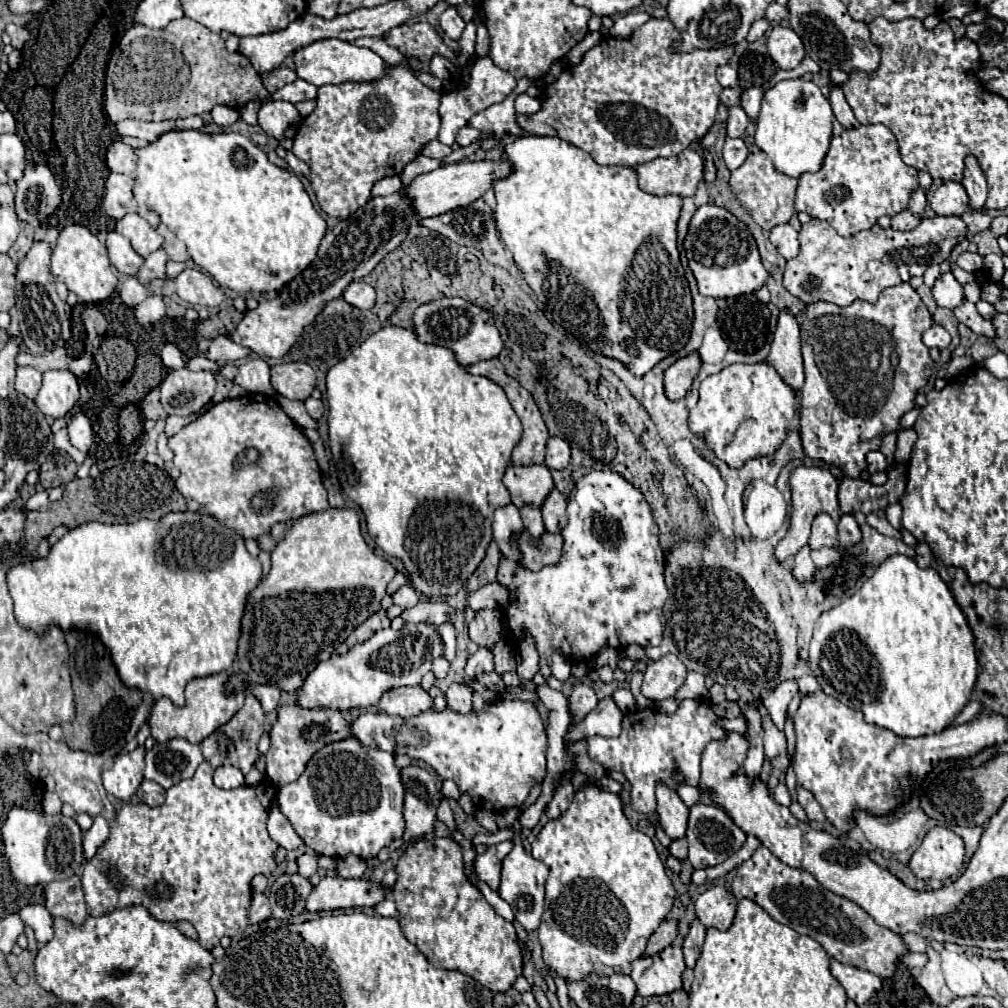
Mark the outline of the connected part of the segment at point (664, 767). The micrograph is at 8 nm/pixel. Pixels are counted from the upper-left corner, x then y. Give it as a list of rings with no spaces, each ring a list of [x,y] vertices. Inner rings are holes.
[[[683,700],[673,714],[663,714],[655,708],[635,710],[625,714],[621,724],[621,736],[603,738],[595,736],[589,742],[589,758],[601,764],[605,770],[621,772],[631,784],[631,808],[641,814],[655,814],[655,786],[663,782],[665,786],[677,790],[675,772],[681,772],[685,784],[699,788],[699,762],[705,746],[713,740],[725,740],[727,730],[721,728],[719,716],[715,714],[715,704],[709,700]]]

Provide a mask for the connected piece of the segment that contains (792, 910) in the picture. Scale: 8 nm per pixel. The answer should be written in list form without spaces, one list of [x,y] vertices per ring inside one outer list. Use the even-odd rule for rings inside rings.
[[[759,846],[753,856],[737,868],[731,890],[737,900],[753,900],[761,908],[765,908],[777,922],[817,940],[823,950],[841,964],[869,970],[883,980],[889,980],[893,976],[897,962],[907,954],[907,944],[899,934],[875,924],[873,918],[855,902],[825,890],[809,872],[783,864],[765,846]]]

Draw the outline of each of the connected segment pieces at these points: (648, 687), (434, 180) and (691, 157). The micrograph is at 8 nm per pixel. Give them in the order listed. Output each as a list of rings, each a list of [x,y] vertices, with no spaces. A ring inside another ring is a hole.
[[[665,654],[663,658],[647,664],[641,694],[653,702],[661,702],[675,696],[675,692],[683,686],[685,678],[687,668],[683,666],[683,662],[673,654]]]
[[[463,160],[457,164],[443,164],[433,172],[417,176],[409,186],[405,186],[405,194],[413,200],[413,206],[419,216],[439,216],[459,206],[469,206],[477,198],[481,198],[487,190],[493,188],[493,182],[511,174],[511,164],[507,160]]]
[[[687,148],[673,158],[657,158],[633,168],[639,178],[639,188],[643,192],[665,196],[677,194],[681,198],[693,196],[697,184],[703,180],[703,158]]]

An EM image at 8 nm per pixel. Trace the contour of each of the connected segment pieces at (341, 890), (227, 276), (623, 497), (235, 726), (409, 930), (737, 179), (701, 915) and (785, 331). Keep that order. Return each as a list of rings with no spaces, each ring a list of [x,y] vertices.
[[[325,876],[305,902],[307,912],[337,908],[369,908],[385,898],[385,888],[369,880],[347,880],[341,876]]]
[[[187,130],[187,132],[167,132],[163,134],[157,142],[149,144],[147,148],[139,148],[137,150],[139,162],[137,162],[137,180],[135,180],[135,198],[139,204],[155,210],[161,216],[161,222],[179,238],[185,242],[187,252],[191,256],[191,260],[207,274],[211,274],[221,288],[229,288],[237,294],[247,294],[247,292],[255,292],[255,294],[265,294],[265,292],[279,292],[285,284],[289,284],[295,276],[299,276],[317,256],[321,238],[325,236],[327,224],[325,220],[317,214],[317,210],[311,204],[309,194],[305,192],[301,180],[285,168],[279,168],[275,164],[269,162],[267,154],[253,144],[249,138],[237,134],[237,132],[221,132],[221,134],[207,134],[201,130]]]
[[[593,470],[577,480],[567,502],[567,518],[569,522],[561,532],[565,546],[559,564],[529,572],[507,558],[499,562],[497,582],[507,586],[511,594],[505,608],[507,630],[513,634],[511,642],[517,644],[525,636],[535,636],[541,664],[551,664],[551,654],[555,650],[561,650],[571,660],[585,660],[595,656],[603,646],[619,650],[629,644],[639,644],[643,648],[659,646],[663,640],[659,620],[669,592],[663,580],[665,554],[659,546],[659,528],[643,494],[617,472]]]
[[[249,694],[245,698],[243,708],[221,728],[217,728],[217,732],[213,732],[211,736],[207,736],[199,746],[203,750],[203,758],[213,766],[221,766],[221,764],[231,764],[235,768],[239,768],[243,774],[247,774],[253,768],[253,762],[257,758],[257,742],[261,738],[263,732],[263,720],[265,720],[265,712],[261,710],[259,700]]]
[[[435,836],[409,842],[395,870],[397,882],[393,886],[393,898],[405,938],[413,942],[435,968],[457,970],[491,992],[507,992],[517,976],[521,976],[517,934],[465,876],[459,844],[451,838]]]
[[[755,152],[749,154],[747,160],[731,172],[729,178],[729,188],[739,200],[739,204],[751,214],[751,218],[765,230],[773,230],[777,224],[787,224],[797,212],[795,212],[795,190],[797,190],[797,180],[789,178],[781,172],[775,170],[771,160],[767,158],[765,152]]]
[[[713,886],[697,898],[695,912],[705,928],[727,930],[735,918],[735,898],[725,888]]]
[[[781,310],[767,362],[779,372],[779,376],[795,392],[801,390],[801,386],[803,386],[803,358],[801,358],[799,324],[795,322],[793,314],[787,310]]]

